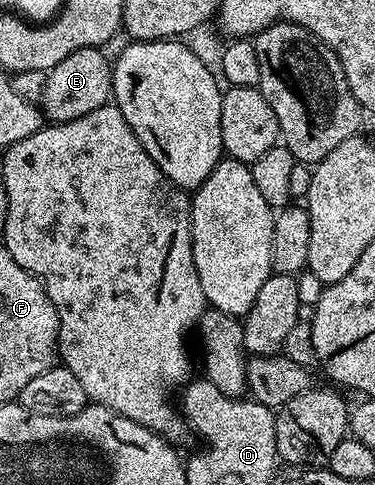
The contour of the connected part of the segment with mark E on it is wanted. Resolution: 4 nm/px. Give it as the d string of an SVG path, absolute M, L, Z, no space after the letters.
M99 47L74 49L61 63L57 63L52 69L46 70L47 82L43 88L41 108L44 118L48 122L72 121L81 119L81 115L89 115L89 111L97 111L97 107L108 104L112 100L111 70L112 62L107 61Z

